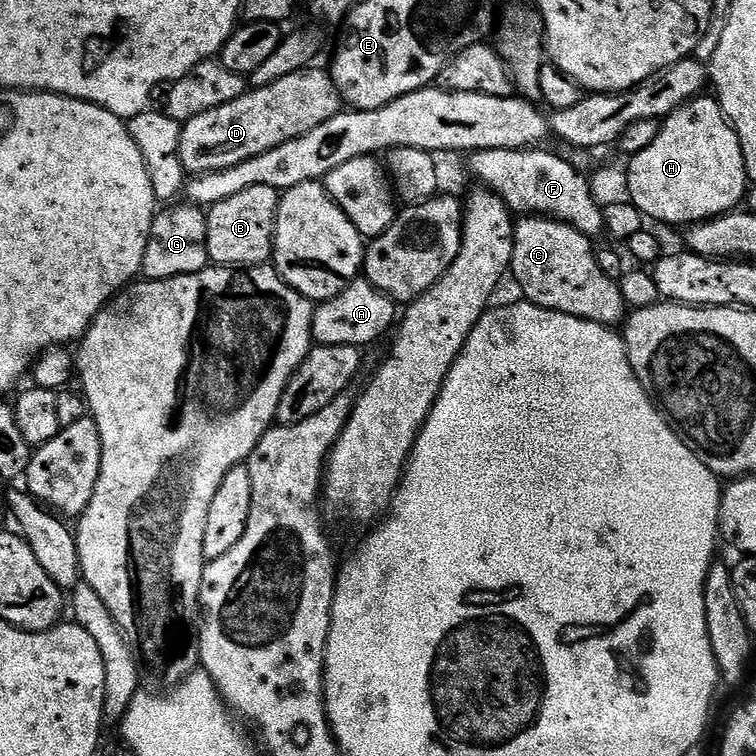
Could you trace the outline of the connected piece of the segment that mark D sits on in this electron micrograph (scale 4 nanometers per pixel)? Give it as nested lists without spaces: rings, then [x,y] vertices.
[[[309,66],[303,72],[286,74],[286,78],[270,82],[270,86],[245,90],[241,96],[234,98],[234,102],[226,102],[226,106],[214,106],[214,110],[206,110],[206,114],[198,114],[183,121],[180,143],[182,166],[188,174],[238,166],[238,162],[246,162],[258,154],[266,154],[266,150],[274,150],[274,146],[282,146],[282,142],[290,142],[294,138],[302,138],[302,134],[310,134],[310,130],[322,126],[322,122],[334,118],[340,111],[342,101],[327,71],[319,72],[316,66]]]

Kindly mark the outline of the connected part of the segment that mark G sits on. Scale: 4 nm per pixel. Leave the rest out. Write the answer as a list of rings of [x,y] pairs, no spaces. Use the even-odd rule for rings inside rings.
[[[191,202],[183,203],[164,206],[157,211],[154,226],[150,230],[150,242],[146,246],[143,279],[165,280],[182,274],[194,274],[209,267],[208,218],[205,209]]]

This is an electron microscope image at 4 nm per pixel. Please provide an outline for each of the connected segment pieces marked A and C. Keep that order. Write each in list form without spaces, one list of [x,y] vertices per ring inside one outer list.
[[[366,278],[353,280],[346,286],[346,290],[342,290],[342,294],[315,305],[312,314],[313,341],[317,345],[354,346],[363,349],[364,344],[372,344],[384,335],[387,337],[398,320],[398,308],[396,312],[396,304],[391,298],[393,299],[387,291],[377,288]]]
[[[528,214],[515,221],[512,237],[514,246],[510,276],[511,279],[516,279],[516,284],[524,295],[521,297],[527,303],[537,304],[546,310],[570,314],[586,322],[598,322],[609,326],[623,325],[630,312],[628,303],[622,298],[619,283],[602,274],[602,266],[598,266],[596,257],[597,249],[592,248],[593,241],[586,234],[582,234],[574,226],[564,224],[558,219]]]

